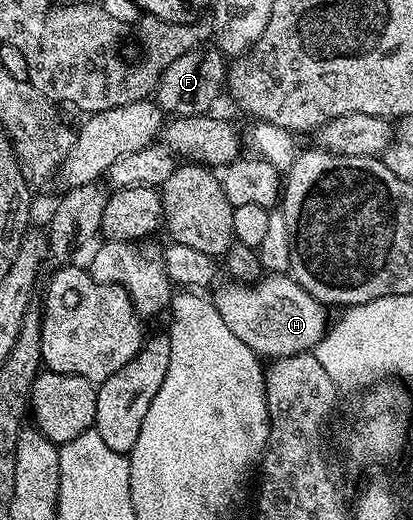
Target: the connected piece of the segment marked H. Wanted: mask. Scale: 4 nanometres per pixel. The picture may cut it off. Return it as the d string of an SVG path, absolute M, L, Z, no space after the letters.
M270 274L264 276L256 283L227 283L213 295L215 307L221 319L228 324L229 331L237 336L237 339L245 343L263 359L275 360L279 357L310 352L324 336L328 326L328 310L323 302L313 299L311 295L295 279L284 274Z

